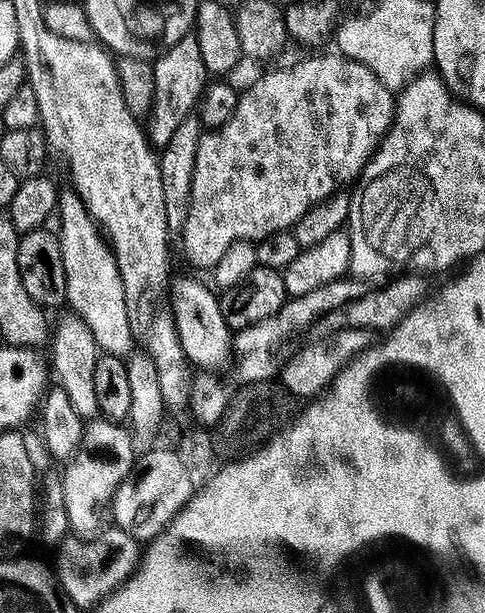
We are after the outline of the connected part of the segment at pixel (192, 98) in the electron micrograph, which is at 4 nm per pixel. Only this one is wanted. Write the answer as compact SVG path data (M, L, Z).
M196 35L179 36L172 42L174 44L158 60L152 61L155 70L155 98L147 117L147 139L154 146L164 146L171 142L171 134L175 134L175 130L179 130L179 122L186 120L198 107L207 87L203 53L199 51Z

